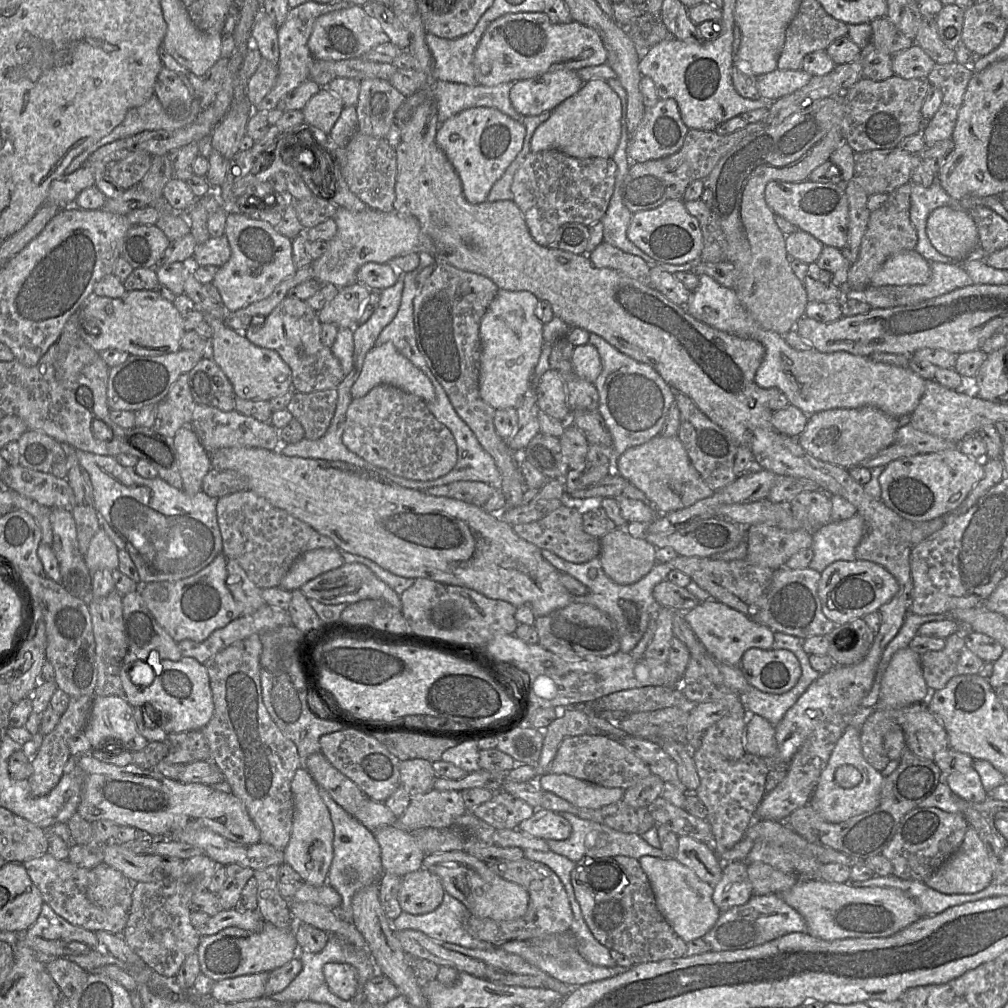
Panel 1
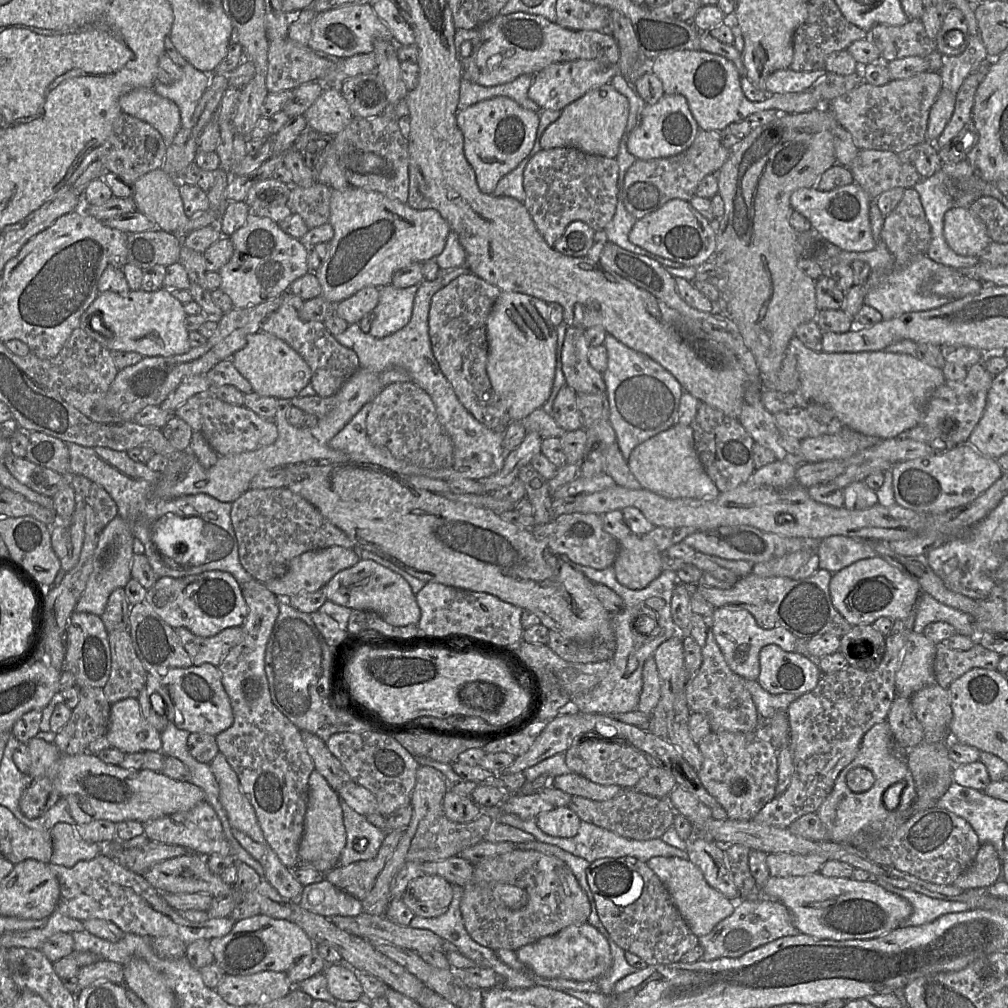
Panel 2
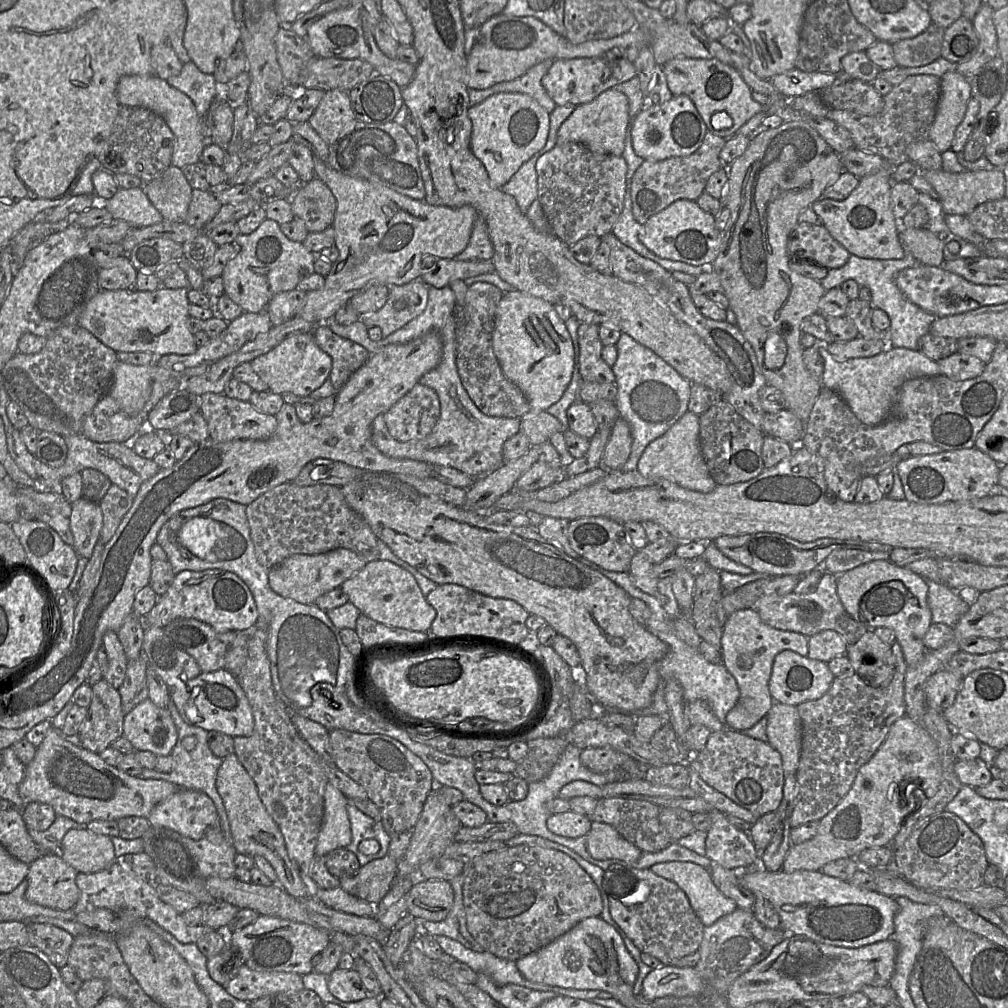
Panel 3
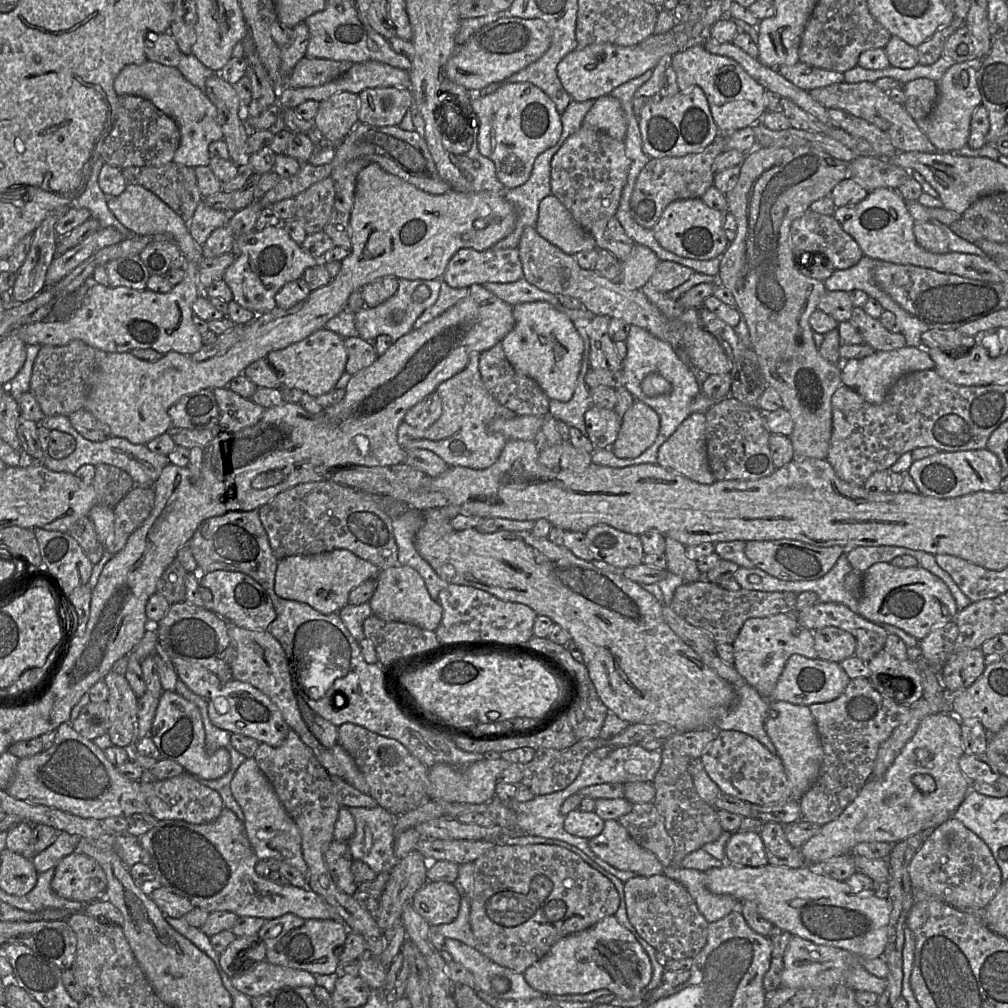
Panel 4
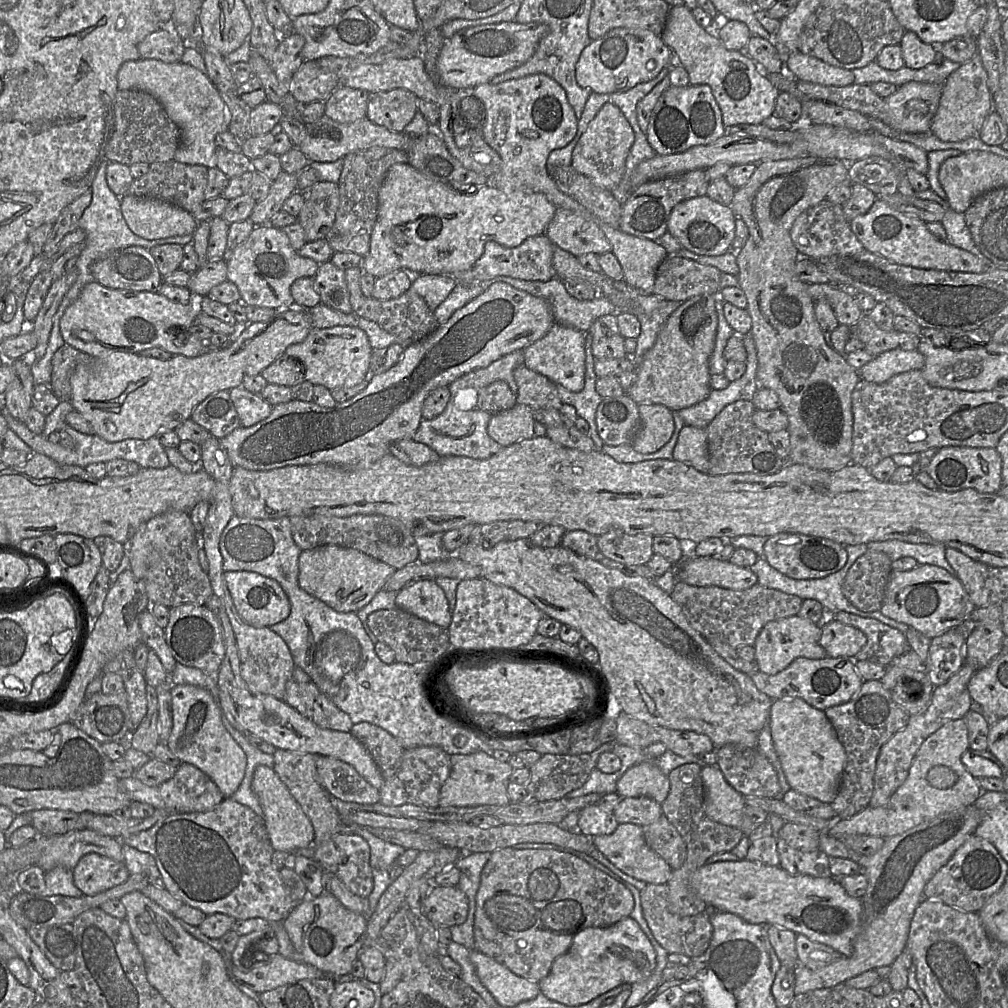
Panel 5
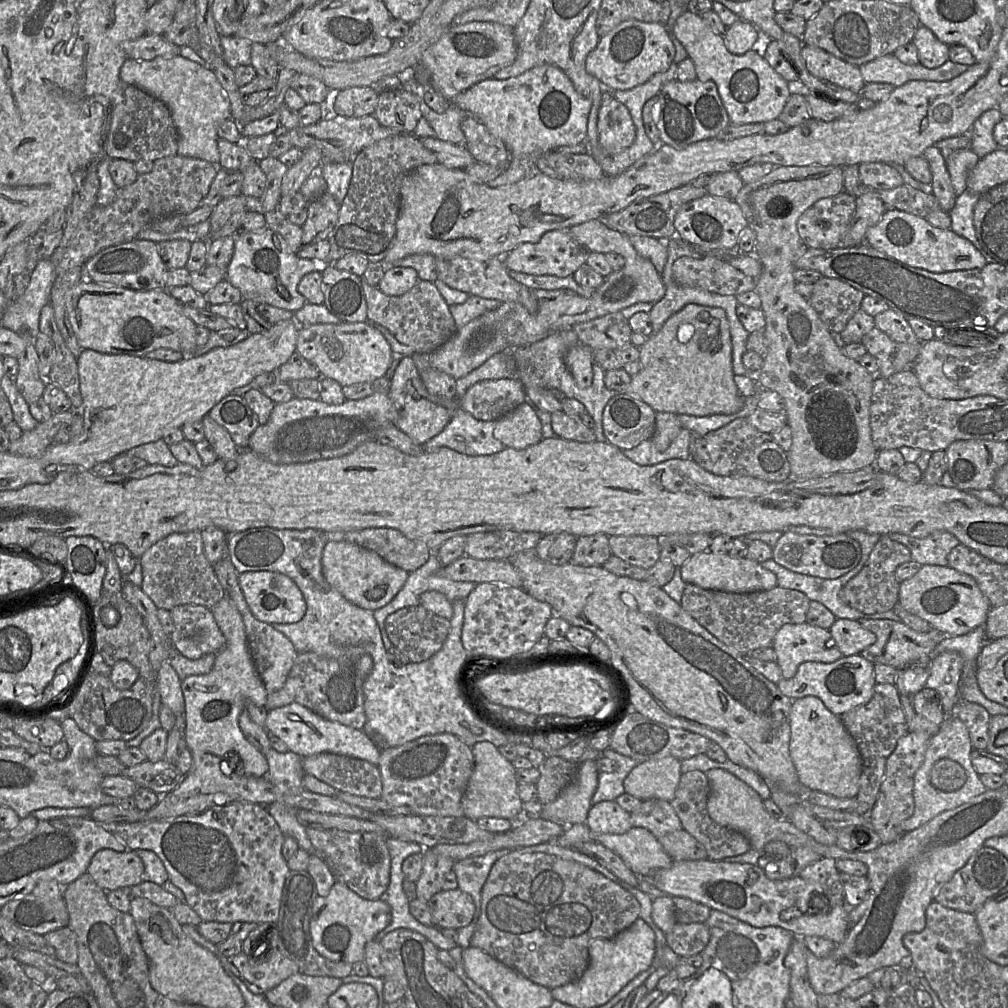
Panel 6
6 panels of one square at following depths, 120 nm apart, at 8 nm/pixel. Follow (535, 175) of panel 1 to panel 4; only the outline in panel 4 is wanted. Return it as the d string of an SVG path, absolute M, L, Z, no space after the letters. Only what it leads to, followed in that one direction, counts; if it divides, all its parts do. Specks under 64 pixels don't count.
M581 125L554 154L550 166L551 195L570 211L581 228L589 233L596 221L615 216L629 170L624 141Z

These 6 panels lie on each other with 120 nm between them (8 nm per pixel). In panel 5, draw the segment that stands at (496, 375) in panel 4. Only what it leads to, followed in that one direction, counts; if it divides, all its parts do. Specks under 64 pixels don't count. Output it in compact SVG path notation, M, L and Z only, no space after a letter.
M525 365L517 367L513 372L517 385L517 403L532 410L556 409L562 405L556 384L545 376L528 369Z

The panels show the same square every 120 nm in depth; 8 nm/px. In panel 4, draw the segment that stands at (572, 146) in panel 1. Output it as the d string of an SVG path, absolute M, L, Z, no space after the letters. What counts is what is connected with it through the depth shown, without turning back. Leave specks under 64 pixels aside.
M610 94L595 99L583 119L582 127L593 128L624 141L627 122L620 102Z

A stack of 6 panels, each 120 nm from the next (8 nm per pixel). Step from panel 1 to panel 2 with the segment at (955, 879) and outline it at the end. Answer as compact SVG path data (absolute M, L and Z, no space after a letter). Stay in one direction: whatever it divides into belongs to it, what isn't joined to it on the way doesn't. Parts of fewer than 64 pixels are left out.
M980 845L975 860L952 884L967 889L987 889L1002 878L1002 865L993 845Z

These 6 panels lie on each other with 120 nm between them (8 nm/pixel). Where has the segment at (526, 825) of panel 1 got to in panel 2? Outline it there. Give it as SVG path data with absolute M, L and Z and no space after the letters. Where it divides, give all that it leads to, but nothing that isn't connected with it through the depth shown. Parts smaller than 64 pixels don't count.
M568 806L554 807L550 811L539 814L535 819L541 831L560 838L574 837L581 823L578 815Z

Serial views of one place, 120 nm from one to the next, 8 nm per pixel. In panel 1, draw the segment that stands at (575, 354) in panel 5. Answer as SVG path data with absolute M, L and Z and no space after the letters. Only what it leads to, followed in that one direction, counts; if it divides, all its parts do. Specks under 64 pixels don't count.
M499 289L479 327L481 341L479 393L495 410L515 408L531 389L534 369L544 344L543 323L537 317L539 299L530 291Z

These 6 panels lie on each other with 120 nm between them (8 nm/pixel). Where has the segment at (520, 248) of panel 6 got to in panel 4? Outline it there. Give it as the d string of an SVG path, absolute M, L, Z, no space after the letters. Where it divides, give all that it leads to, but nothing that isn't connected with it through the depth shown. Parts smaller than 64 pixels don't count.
M460 249L450 259L441 279L452 288L518 281L523 279L518 249Z

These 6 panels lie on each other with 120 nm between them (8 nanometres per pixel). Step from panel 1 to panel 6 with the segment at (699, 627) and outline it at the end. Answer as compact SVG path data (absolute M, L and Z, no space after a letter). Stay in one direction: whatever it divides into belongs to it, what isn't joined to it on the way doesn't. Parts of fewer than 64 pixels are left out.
M807 622L783 625L776 632L771 647L783 678L794 677L803 662L832 663L844 657L830 641L832 636L828 629Z

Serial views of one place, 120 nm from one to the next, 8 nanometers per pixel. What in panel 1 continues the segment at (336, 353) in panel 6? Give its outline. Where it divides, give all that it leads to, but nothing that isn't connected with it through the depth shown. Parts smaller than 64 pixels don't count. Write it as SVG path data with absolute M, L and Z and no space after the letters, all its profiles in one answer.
M204 317L204 321L212 328L211 359L229 379L234 397L252 401L270 401L293 389L291 369L276 351L254 345L244 337L243 333L238 333L220 321L212 322L208 317Z

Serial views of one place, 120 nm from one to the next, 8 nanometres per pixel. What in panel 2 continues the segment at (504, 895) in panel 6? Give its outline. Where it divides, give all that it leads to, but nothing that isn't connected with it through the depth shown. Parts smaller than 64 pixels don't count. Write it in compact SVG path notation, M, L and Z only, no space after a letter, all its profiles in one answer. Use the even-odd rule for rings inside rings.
M514 849L474 865L472 877L463 887L460 911L465 929L474 941L493 950L517 951L569 925L587 922L591 904L574 873L562 860L534 850ZM496 883L524 889L528 894L527 904L519 910L503 906L491 892Z

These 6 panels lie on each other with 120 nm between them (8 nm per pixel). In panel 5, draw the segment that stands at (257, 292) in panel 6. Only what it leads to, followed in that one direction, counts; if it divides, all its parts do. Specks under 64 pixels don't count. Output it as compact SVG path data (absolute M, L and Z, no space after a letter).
M269 223L256 226L250 235L229 254L226 248L224 259L227 263L227 280L237 287L241 302L245 305L271 308L276 311L295 307L290 291L292 283L302 277L313 278L319 267L319 264L314 260L300 256L291 247L287 235Z

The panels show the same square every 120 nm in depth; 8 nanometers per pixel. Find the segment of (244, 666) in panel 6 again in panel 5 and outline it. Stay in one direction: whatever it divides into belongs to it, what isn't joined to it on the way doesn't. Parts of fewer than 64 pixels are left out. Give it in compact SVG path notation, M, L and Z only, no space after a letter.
M189 684L171 685L170 694L173 725L166 742L167 747L182 763L199 768L225 797L230 797L244 778L247 757L225 728L218 702L208 690Z

